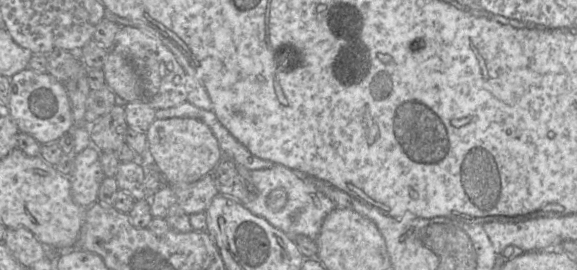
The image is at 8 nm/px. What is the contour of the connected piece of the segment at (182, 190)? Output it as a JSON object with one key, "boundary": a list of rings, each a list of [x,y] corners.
{"boundary":[[[213,173],[190,184],[163,184],[150,201],[153,217],[166,219],[169,209],[177,204],[188,215],[205,212],[219,194]]]}

